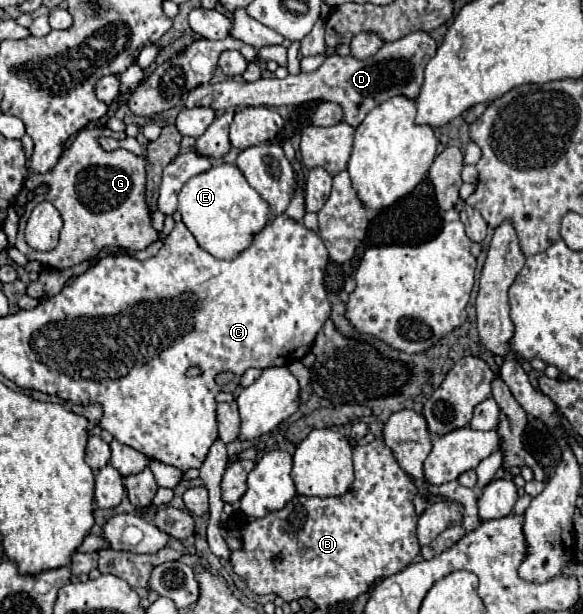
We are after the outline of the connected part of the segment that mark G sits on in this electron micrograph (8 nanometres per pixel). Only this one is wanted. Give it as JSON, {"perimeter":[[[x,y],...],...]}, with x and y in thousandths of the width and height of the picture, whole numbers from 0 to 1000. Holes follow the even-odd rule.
{"perimeter":[[[148,207],[113,239],[93,275],[86,275],[75,285],[55,282],[55,288],[48,288],[48,295],[41,298],[45,308],[58,314],[58,321],[45,334],[41,350],[34,353],[27,402],[51,425],[69,425],[79,438],[110,438],[134,432],[185,399],[240,409],[274,389],[274,379],[257,363],[257,344],[247,324],[250,259],[216,243],[178,246],[168,233],[168,223],[175,220],[199,226],[216,223],[216,217],[196,217],[185,207]],[[69,327],[86,327],[89,334],[96,334],[96,340],[110,357],[110,370],[103,376],[103,396],[79,412],[58,409],[41,396],[45,357]]]}

